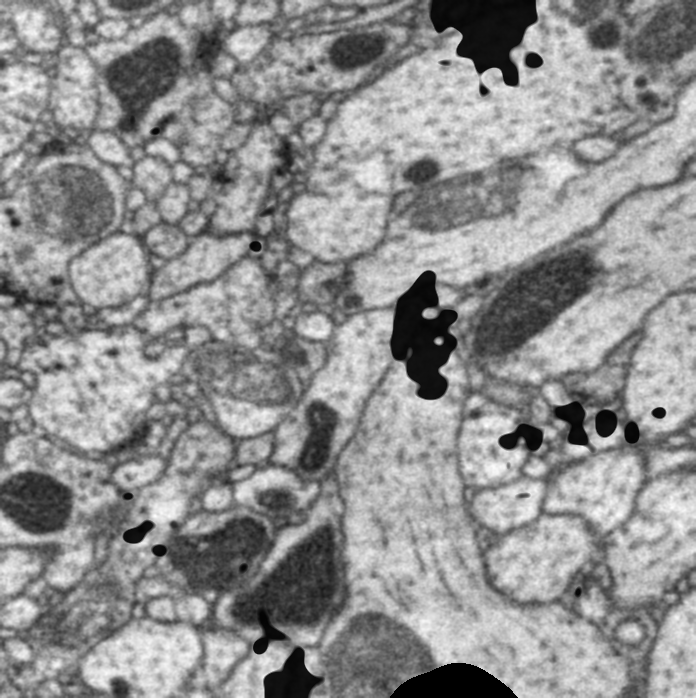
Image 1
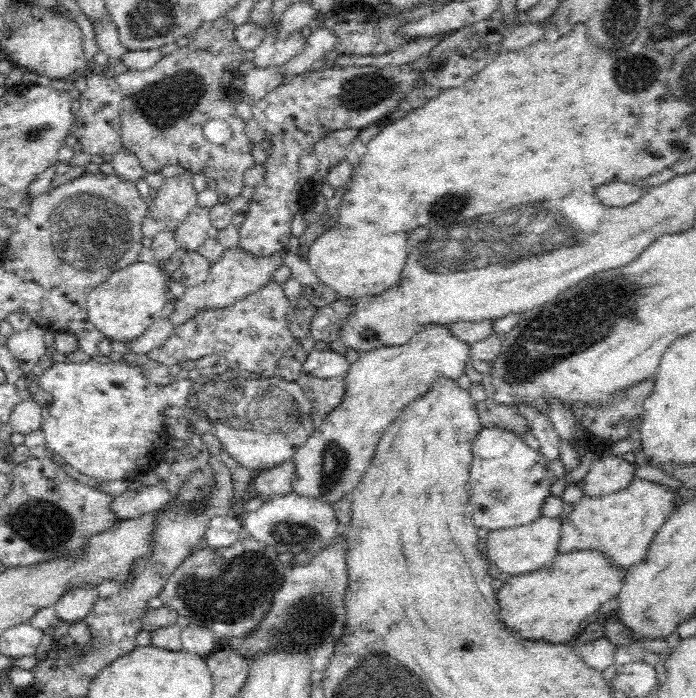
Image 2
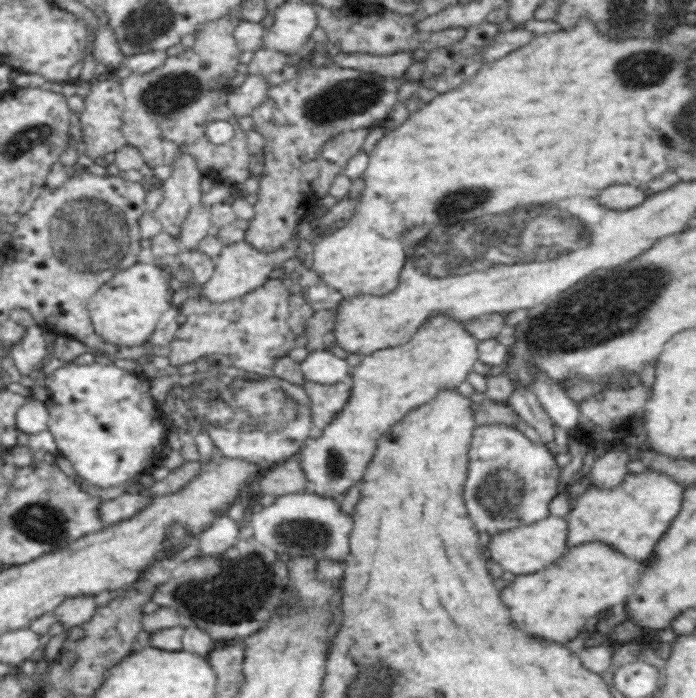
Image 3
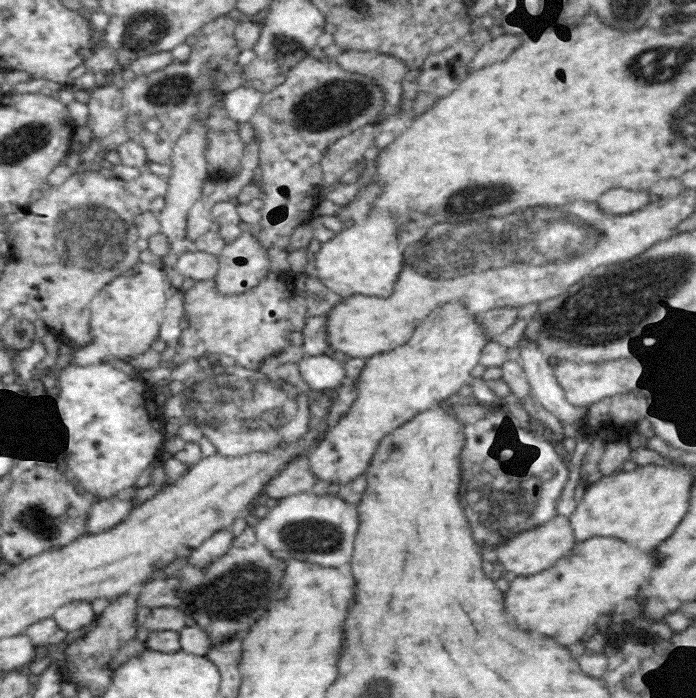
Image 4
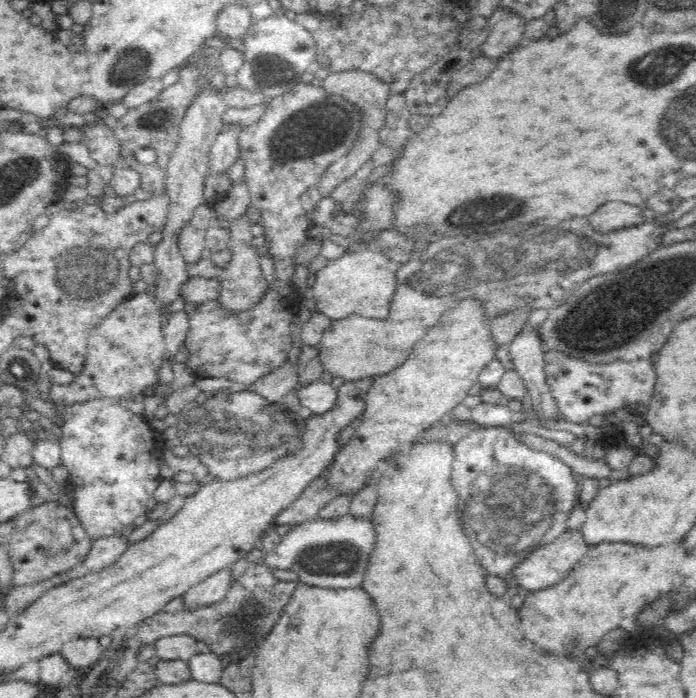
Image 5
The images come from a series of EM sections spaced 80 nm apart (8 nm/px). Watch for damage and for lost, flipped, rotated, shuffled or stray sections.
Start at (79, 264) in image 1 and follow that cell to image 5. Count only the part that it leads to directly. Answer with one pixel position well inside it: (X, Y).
(125, 351)

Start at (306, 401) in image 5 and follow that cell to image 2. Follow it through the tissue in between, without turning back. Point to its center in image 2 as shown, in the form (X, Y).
(328, 364)

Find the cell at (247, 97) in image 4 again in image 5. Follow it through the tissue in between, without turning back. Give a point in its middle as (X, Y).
(227, 150)

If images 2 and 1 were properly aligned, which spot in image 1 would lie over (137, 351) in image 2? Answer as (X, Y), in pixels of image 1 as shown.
(122, 324)

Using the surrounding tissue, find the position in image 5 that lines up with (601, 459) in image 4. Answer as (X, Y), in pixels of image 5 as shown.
(604, 469)

